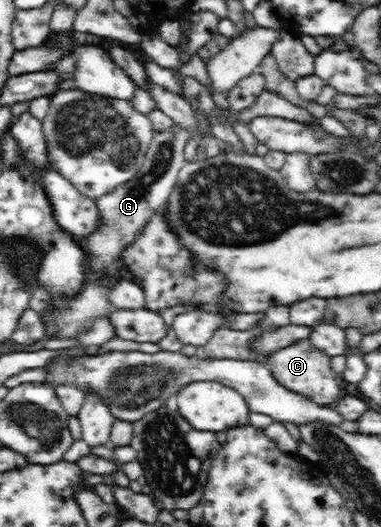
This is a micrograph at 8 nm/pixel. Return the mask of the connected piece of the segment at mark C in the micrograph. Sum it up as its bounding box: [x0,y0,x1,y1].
[268,339,344,406]

